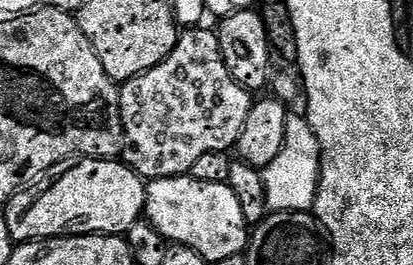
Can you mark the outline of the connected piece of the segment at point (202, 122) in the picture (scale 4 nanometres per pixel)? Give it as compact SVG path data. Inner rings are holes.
M183 30L178 36L178 43L165 61L121 84L118 92L122 118L120 159L147 181L190 175L196 161L200 161L204 153L229 152L237 144L244 129L244 121L248 121L252 106L251 92L240 86L232 73L228 73L228 65L224 65L224 57L220 53L217 34L213 30L202 30Z

